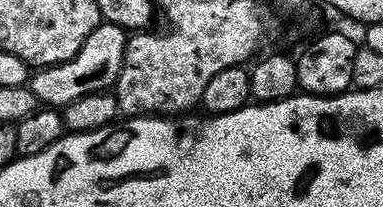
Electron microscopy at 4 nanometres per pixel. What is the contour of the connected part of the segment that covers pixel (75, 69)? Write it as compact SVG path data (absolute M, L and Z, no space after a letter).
M100 21L89 36L85 36L85 44L69 60L56 66L40 66L30 75L29 87L39 104L47 108L62 108L86 94L98 90L110 91L119 75L119 67L123 65L123 50L127 47L128 31L112 22Z

